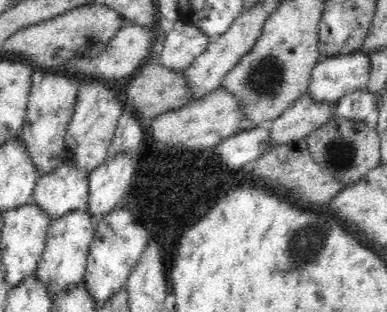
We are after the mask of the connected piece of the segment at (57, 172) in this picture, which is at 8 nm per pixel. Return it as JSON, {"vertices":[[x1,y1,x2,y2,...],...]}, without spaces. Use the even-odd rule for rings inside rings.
{"vertices":[[62,163,49,173,39,176,33,192,33,201,53,221,69,211,88,209,89,171]]}

